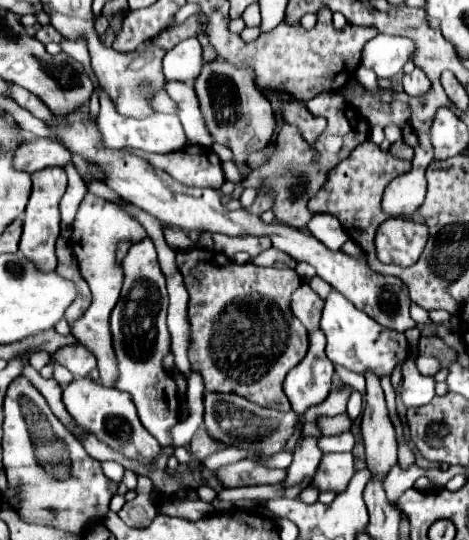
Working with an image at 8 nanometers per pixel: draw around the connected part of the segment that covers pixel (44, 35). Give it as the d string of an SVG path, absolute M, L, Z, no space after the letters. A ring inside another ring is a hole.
M43 25L37 33L35 33L35 39L39 39L43 45L51 43L51 41L59 41L59 33L55 31L55 27L51 25Z

